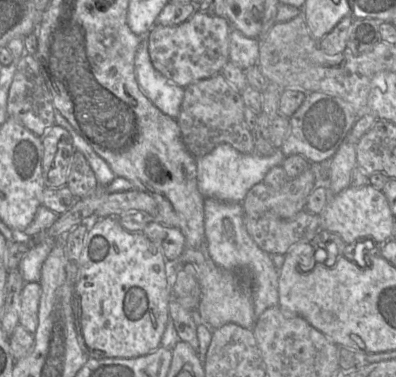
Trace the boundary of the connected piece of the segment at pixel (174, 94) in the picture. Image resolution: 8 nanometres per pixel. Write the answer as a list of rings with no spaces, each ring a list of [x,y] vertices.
[[[147,35],[141,38],[135,55],[135,74],[143,94],[165,115],[176,119],[184,98],[184,88],[164,77],[152,65]]]

